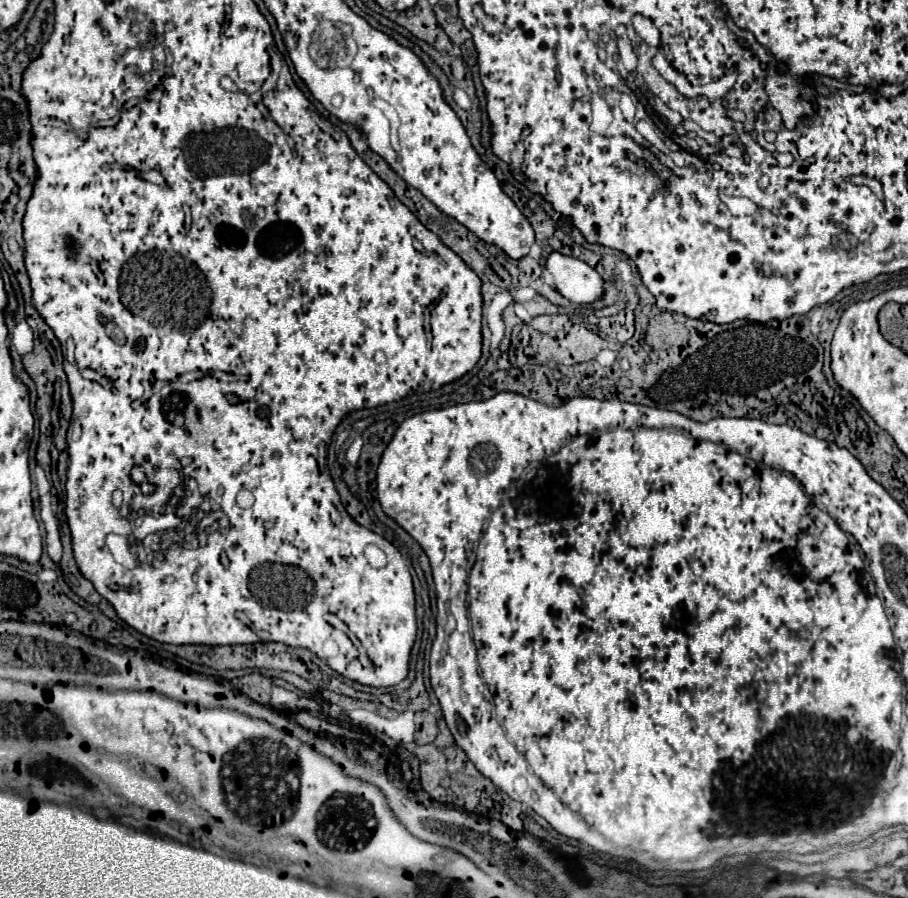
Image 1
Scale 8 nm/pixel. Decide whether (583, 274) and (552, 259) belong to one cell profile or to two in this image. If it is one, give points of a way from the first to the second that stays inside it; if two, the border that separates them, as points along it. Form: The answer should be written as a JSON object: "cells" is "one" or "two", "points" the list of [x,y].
{"cells":"one","points":[[568,262]]}

